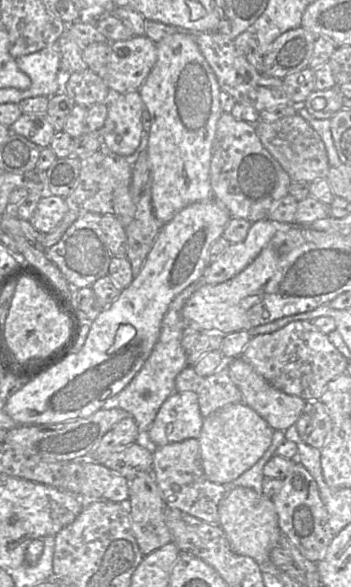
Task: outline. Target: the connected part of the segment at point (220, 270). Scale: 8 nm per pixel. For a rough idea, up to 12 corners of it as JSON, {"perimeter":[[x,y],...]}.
{"perimeter":[[251,223],[244,241],[231,243],[208,264],[202,283],[232,279],[277,232],[293,223]]}

